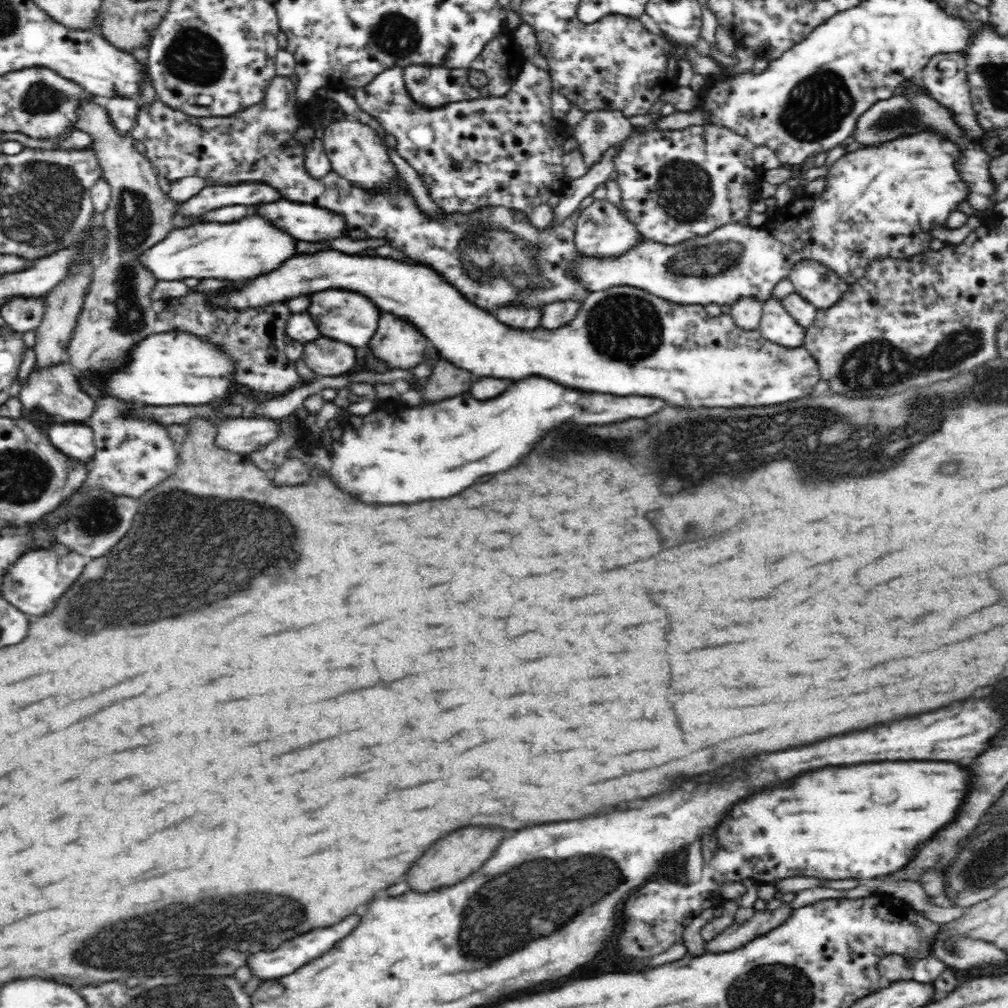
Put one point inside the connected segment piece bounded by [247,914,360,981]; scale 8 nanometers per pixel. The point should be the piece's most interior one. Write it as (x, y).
(290, 955)

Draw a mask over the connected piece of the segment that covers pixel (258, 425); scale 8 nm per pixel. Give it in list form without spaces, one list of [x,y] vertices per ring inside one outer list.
[[[225,418],[217,424],[216,445],[233,453],[248,455],[278,436],[276,420],[268,418]]]

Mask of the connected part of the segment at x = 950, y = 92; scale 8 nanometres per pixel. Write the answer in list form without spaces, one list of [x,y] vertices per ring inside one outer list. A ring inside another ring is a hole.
[[[938,53],[936,56],[932,56],[928,65],[922,68],[922,71],[918,72],[916,77],[926,88],[926,91],[932,95],[932,98],[953,112],[953,119],[956,121],[956,125],[964,129],[966,135],[970,135],[972,139],[981,140],[984,136],[983,129],[978,125],[972,108],[965,63],[964,55],[960,53]]]

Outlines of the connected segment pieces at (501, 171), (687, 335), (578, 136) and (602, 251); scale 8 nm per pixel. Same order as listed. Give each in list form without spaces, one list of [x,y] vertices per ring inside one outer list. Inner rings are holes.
[[[527,59],[507,96],[451,103],[438,108],[415,103],[407,92],[402,68],[398,66],[379,73],[368,86],[355,90],[358,109],[374,117],[385,136],[390,135],[397,140],[397,153],[418,172],[429,188],[432,201],[446,213],[472,214],[478,209],[505,206],[524,213],[539,229],[552,222],[554,211],[548,201],[557,194],[556,188],[560,188],[566,178],[562,164],[564,136],[558,132],[558,119],[552,116],[553,84],[549,72],[536,68]]]
[[[328,250],[328,252],[318,252],[318,254],[298,254],[294,258],[290,258],[282,268],[270,272],[270,274],[264,274],[256,280],[250,280],[246,282],[244,286],[236,288],[234,292],[230,294],[224,294],[222,298],[214,298],[212,294],[211,306],[218,306],[219,308],[225,307],[227,310],[241,310],[246,306],[266,306],[270,302],[282,302],[282,300],[288,300],[288,298],[296,298],[300,294],[308,294],[308,292],[320,292],[320,290],[326,290],[326,288],[344,288],[344,290],[352,290],[352,292],[360,292],[364,296],[368,296],[380,310],[386,310],[386,312],[392,312],[400,318],[406,318],[408,322],[412,323],[416,328],[424,335],[427,336],[427,340],[432,342],[433,346],[440,350],[442,358],[449,362],[452,362],[458,368],[462,368],[464,371],[468,371],[475,378],[491,377],[491,378],[512,378],[512,380],[522,380],[526,376],[544,376],[544,378],[550,378],[558,384],[564,384],[564,386],[572,386],[572,388],[578,388],[578,390],[588,390],[588,392],[606,392],[609,395],[616,396],[654,396],[654,398],[662,398],[666,400],[668,404],[674,404],[678,408],[738,408],[738,406],[776,406],[776,404],[784,404],[784,402],[790,402],[790,400],[798,400],[798,398],[804,398],[808,396],[818,382],[819,379],[819,367],[816,366],[815,360],[811,354],[802,346],[796,348],[783,347],[782,345],[773,344],[768,341],[759,329],[744,330],[736,326],[733,318],[730,314],[722,313],[719,316],[710,316],[704,309],[703,305],[683,305],[673,303],[641,288],[634,288],[631,286],[621,286],[603,289],[598,292],[588,292],[585,299],[585,307],[580,307],[577,312],[576,318],[571,321],[572,326],[560,326],[554,330],[548,330],[541,326],[532,330],[514,328],[508,326],[498,320],[498,317],[494,314],[494,311],[487,311],[474,303],[471,303],[461,292],[454,286],[446,281],[443,277],[438,276],[430,267],[426,265],[414,265],[410,263],[402,263],[392,258],[378,258],[378,255],[374,258],[366,256],[348,256],[344,252],[336,252],[336,250]]]
[[[592,111],[579,124],[567,128],[568,137],[578,142],[587,171],[602,160],[609,148],[621,146],[634,132],[629,118],[620,111]]]
[[[596,200],[579,214],[575,229],[575,245],[587,258],[616,258],[637,246],[639,233],[624,210],[612,206],[608,200]]]

